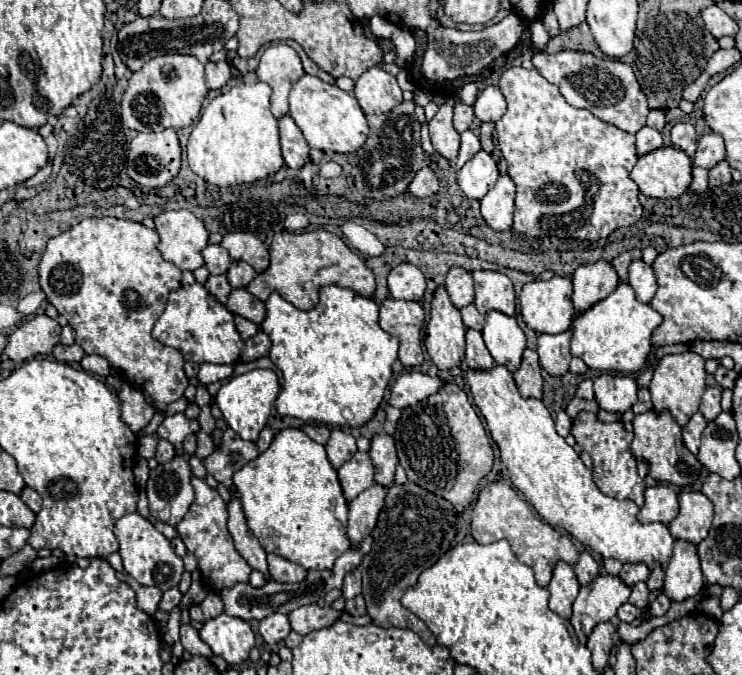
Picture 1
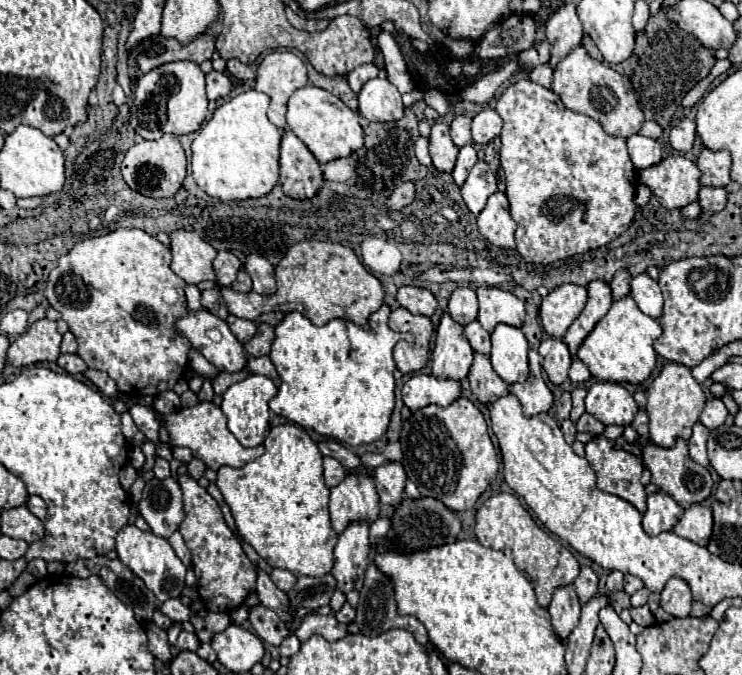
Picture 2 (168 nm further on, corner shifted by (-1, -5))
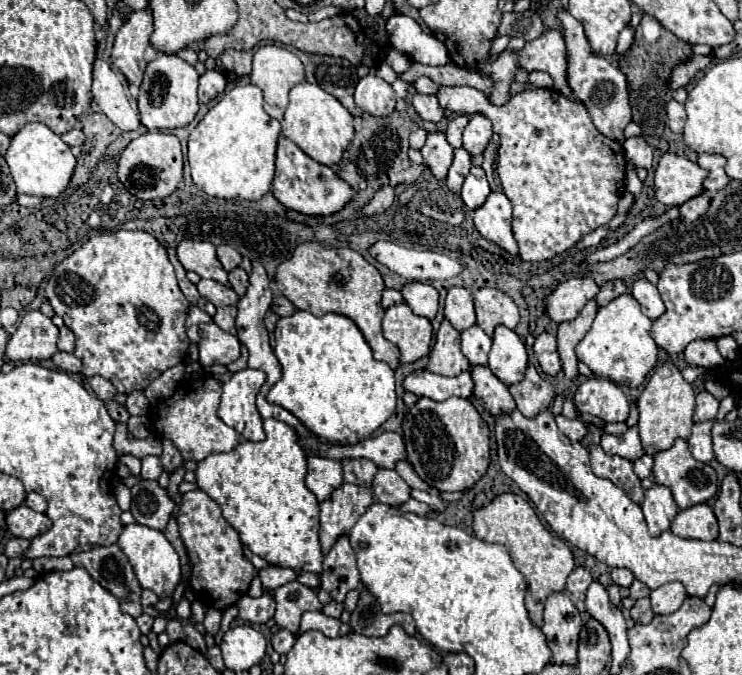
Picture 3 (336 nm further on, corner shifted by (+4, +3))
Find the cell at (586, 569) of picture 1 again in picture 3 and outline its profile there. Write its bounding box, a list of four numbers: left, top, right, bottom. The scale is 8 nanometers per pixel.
[567,568,593,614]

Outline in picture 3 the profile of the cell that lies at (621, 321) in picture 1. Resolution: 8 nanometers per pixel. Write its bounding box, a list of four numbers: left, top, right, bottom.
[577,294,659,388]

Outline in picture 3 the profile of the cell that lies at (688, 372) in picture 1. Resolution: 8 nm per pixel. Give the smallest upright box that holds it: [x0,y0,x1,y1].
[637,364,695,456]

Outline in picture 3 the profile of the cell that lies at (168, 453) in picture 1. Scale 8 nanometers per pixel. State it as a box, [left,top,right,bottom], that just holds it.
[141,456,163,480]

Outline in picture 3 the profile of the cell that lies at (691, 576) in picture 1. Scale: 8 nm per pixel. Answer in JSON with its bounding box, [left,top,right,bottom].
[651,582,687,614]

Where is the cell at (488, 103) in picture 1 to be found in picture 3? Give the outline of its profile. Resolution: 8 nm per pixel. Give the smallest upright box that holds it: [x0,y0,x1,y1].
[463,114,493,156]

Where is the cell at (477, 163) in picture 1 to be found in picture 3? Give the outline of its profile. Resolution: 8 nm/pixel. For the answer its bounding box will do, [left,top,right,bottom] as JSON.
[461,166,491,210]

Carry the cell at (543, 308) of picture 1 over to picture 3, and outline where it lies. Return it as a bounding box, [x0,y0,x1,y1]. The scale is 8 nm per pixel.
[547,278,599,324]

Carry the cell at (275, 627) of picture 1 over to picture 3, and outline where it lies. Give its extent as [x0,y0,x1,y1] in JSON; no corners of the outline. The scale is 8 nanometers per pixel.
[237,592,275,624]

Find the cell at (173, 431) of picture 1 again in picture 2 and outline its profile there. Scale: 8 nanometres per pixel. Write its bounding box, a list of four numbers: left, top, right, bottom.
[162,402,264,470]

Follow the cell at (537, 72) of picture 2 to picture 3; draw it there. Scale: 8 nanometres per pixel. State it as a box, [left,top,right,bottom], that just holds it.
[529,72,553,88]

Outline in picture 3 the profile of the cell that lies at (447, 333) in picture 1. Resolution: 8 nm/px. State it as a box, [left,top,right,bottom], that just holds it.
[427,320,469,376]

